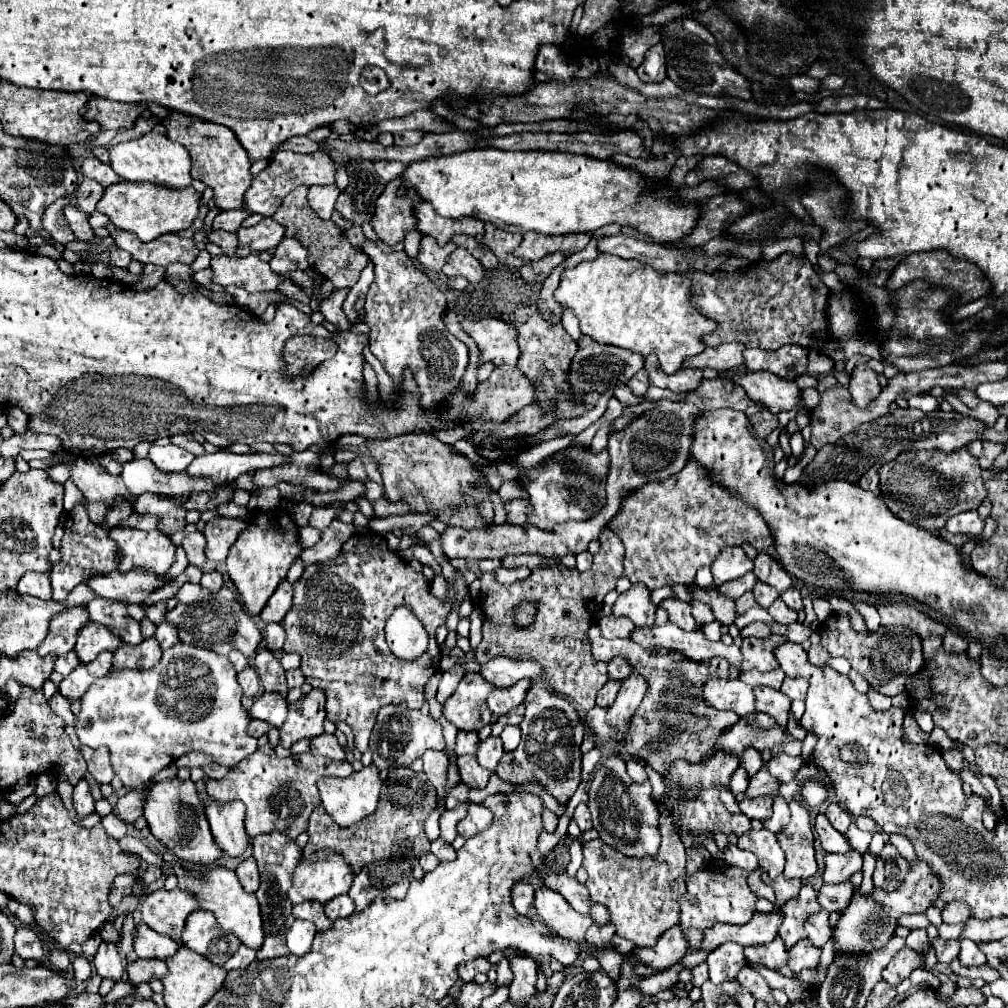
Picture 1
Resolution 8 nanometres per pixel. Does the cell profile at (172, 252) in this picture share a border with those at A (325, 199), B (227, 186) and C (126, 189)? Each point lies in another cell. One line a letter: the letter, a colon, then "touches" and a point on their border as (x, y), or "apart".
A: apart
B: apart
C: touches (137, 236)

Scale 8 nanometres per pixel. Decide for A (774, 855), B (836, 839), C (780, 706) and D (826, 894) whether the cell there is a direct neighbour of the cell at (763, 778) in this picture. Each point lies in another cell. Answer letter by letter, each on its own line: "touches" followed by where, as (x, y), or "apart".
A: apart
B: apart
C: apart
D: apart

